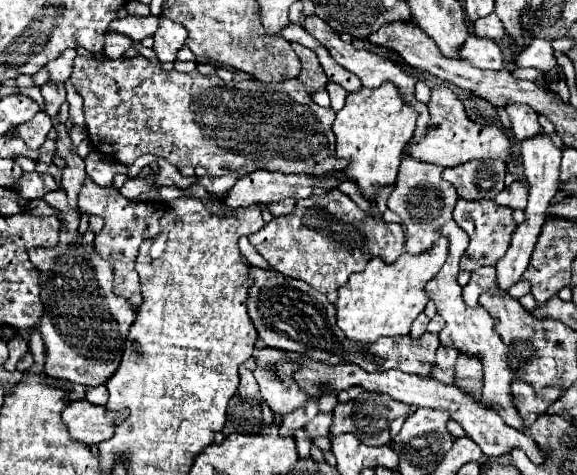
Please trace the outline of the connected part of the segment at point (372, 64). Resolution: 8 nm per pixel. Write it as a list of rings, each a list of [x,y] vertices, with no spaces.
[[[307,16],[303,28],[305,28],[313,38],[317,38],[317,40],[331,52],[331,56],[333,56],[345,70],[353,72],[353,74],[361,80],[361,84],[363,84],[365,88],[369,88],[369,86],[371,86],[371,88],[381,86],[381,82],[393,82],[393,84],[401,90],[401,94],[405,96],[405,100],[419,112],[419,120],[417,120],[415,136],[421,138],[421,136],[425,134],[425,130],[427,130],[427,122],[429,122],[429,112],[427,112],[427,106],[425,106],[425,104],[421,104],[421,102],[415,100],[415,96],[413,96],[415,80],[413,80],[411,76],[407,76],[397,64],[393,64],[393,62],[387,60],[387,58],[381,58],[381,56],[377,56],[377,54],[373,54],[373,52],[367,52],[367,50],[355,50],[353,44],[345,44],[345,42],[339,38],[339,34],[337,34],[335,30],[331,30],[331,26],[325,24],[325,22],[323,22],[321,18],[317,18],[317,16]]]

